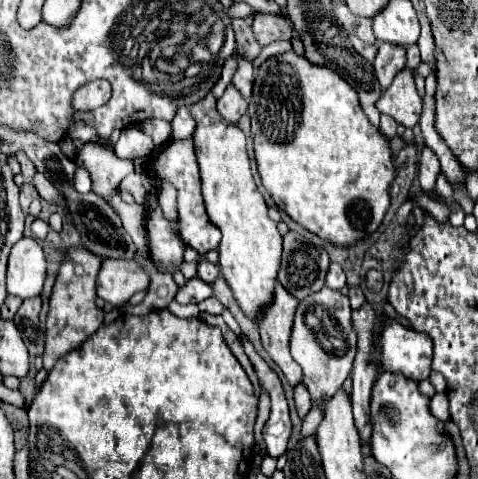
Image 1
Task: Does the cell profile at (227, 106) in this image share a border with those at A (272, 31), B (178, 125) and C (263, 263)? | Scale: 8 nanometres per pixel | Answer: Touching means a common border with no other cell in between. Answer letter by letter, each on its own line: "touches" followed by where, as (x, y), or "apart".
A: apart
B: apart
C: touches (221, 115)

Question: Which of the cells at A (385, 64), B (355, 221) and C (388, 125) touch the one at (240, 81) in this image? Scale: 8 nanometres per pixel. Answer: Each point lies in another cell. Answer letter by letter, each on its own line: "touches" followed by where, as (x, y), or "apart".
A: apart
B: touches (252, 83)
C: apart

